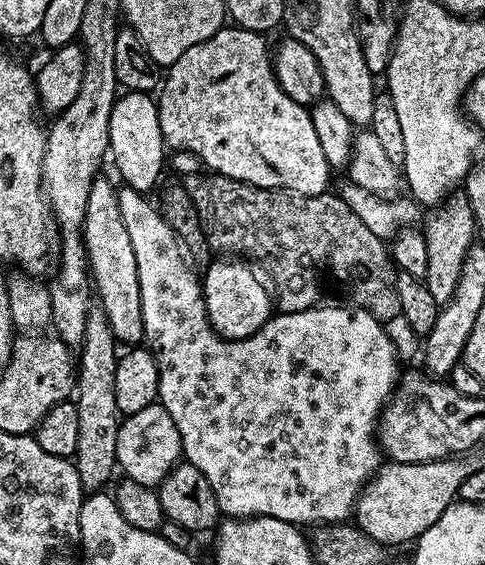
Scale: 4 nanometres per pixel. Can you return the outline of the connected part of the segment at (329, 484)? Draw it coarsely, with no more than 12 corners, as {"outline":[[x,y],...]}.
{"outline":[[118,191],[144,342],[227,519],[342,524],[400,381],[353,305],[221,338]]}

